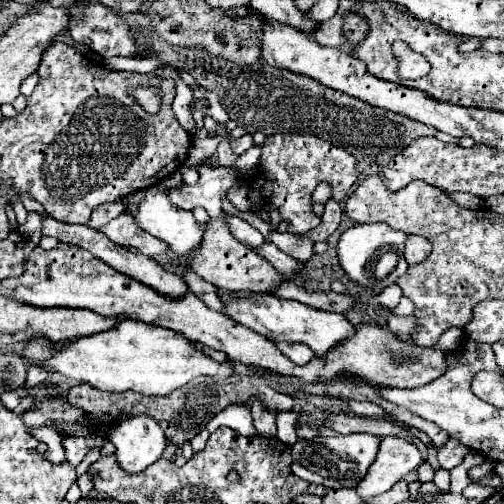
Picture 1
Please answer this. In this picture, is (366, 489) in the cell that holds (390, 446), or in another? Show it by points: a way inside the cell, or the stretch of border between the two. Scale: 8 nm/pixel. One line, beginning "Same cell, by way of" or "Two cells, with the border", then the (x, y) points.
Same cell, by way of (384, 468)

